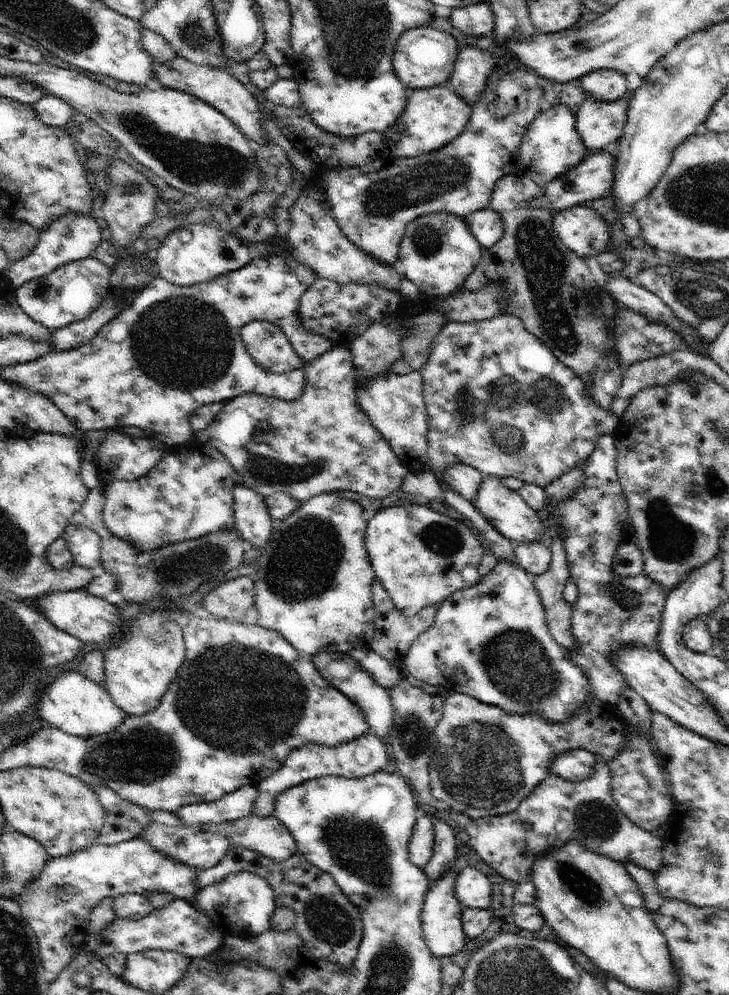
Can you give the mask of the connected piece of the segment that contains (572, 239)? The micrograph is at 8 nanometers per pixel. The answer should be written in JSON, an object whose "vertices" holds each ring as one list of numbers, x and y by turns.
{"vertices":[[584,204,557,211,553,224,562,244,582,259,604,253,610,242,608,224]]}

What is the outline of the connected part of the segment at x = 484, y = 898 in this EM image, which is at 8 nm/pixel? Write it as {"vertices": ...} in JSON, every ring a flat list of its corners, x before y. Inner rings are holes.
{"vertices":[[465,864,462,872,458,873,454,894,464,907,490,909,492,893,495,891,490,880,480,870]]}

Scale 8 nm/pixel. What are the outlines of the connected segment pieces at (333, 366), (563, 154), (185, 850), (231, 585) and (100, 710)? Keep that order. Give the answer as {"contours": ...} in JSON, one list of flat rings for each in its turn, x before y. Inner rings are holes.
{"contours":[[[268,321,247,324,241,330,241,337,246,352,263,371,281,374,294,369,304,370,306,386,302,396,292,402,259,394,241,394,224,404,224,409,218,412,206,430,193,432,199,443,214,446,231,462,235,484,244,484,265,497,286,493,301,503,318,494,346,490,368,496,370,500,382,500,400,489,408,470,356,402,356,374,349,347,333,346,316,360,306,362,296,354,284,331]],[[564,105,542,111,540,116,528,126,520,149,522,172,541,189,546,188,546,184,550,184,552,180,568,174,586,158,586,146,576,130,576,112]],[[250,814,240,820,224,822,212,827,200,824,173,827,154,823,146,826,146,830,139,837,146,840,154,850,162,852,164,856,176,862,188,864,198,871,205,871,216,866,226,852,235,846,255,850,258,854,270,857,276,862,288,860,297,853,296,841,292,833,274,816,262,817]],[[248,576,229,578,220,584,214,592,209,592,202,600,204,614,214,615,219,619,242,622,246,612,256,600,255,582]],[[78,670,63,672,62,676,58,676,58,680,54,680,54,684,50,684,50,688,46,688,46,692,40,694,36,705,44,721,61,728,64,732,78,736,96,736,112,732,127,715,118,708,103,685,92,682]]]}

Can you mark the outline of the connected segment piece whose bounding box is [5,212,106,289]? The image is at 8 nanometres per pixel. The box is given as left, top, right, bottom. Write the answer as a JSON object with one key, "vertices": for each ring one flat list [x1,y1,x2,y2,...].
{"vertices":[[68,212,60,218,56,218,46,230,39,232,38,244,36,244,34,250,26,258,14,262,5,272,6,278,12,287,20,288,26,282,50,274,59,266,66,266,70,262,90,258,92,252,100,246,100,242,105,237,105,232,100,229,95,218,88,216,88,214]]}

